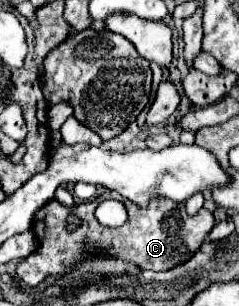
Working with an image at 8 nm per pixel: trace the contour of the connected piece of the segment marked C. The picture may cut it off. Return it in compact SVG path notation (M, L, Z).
M106 191L100 197L94 197L92 201L80 203L74 209L74 213L82 219L82 225L76 231L66 231L66 217L72 209L60 205L56 199L50 199L42 209L38 209L38 213L34 215L38 247L34 253L30 253L24 261L18 263L18 279L24 283L42 283L48 275L66 275L78 263L90 257L116 257L136 265L140 271L168 271L174 265L188 261L214 227L214 215L208 209L202 207L196 215L188 215L186 207L174 201L152 201L146 209L140 209L136 205L130 205L130 201L124 201L128 221L122 227L104 227L94 217L96 205L104 199L122 201L122 197L118 197L116 191Z

